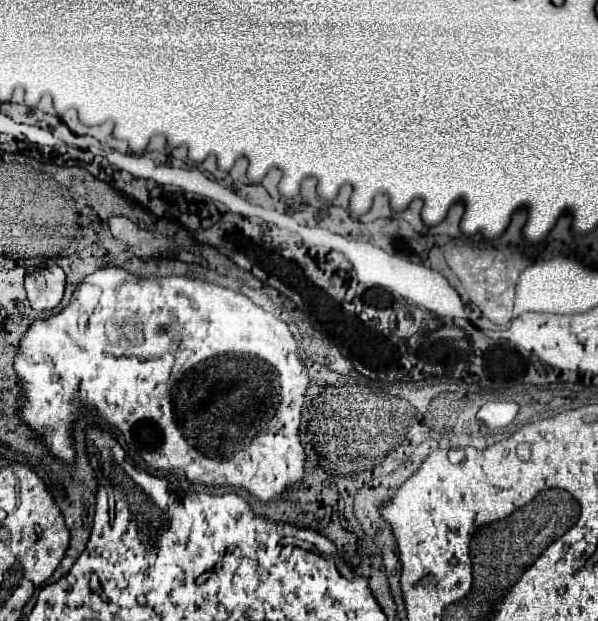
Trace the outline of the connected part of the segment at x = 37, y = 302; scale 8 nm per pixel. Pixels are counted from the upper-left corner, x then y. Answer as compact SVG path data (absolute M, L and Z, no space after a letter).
M46 262L44 268L38 266L26 268L24 288L34 310L56 308L64 296L64 284L66 284L64 270L54 262Z

